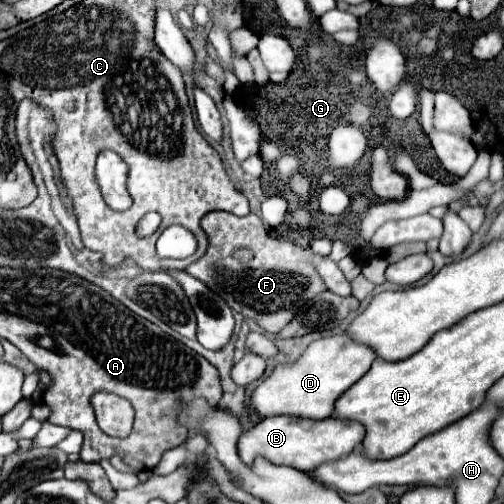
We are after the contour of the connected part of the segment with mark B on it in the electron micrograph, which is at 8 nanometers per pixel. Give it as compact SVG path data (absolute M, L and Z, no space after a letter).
M288 415L266 417L254 427L246 429L238 439L238 455L244 465L252 465L256 457L262 457L274 465L288 465L298 471L312 471L318 463L340 459L352 453L364 439L364 427L354 421L342 421L336 417L314 419L294 419Z

